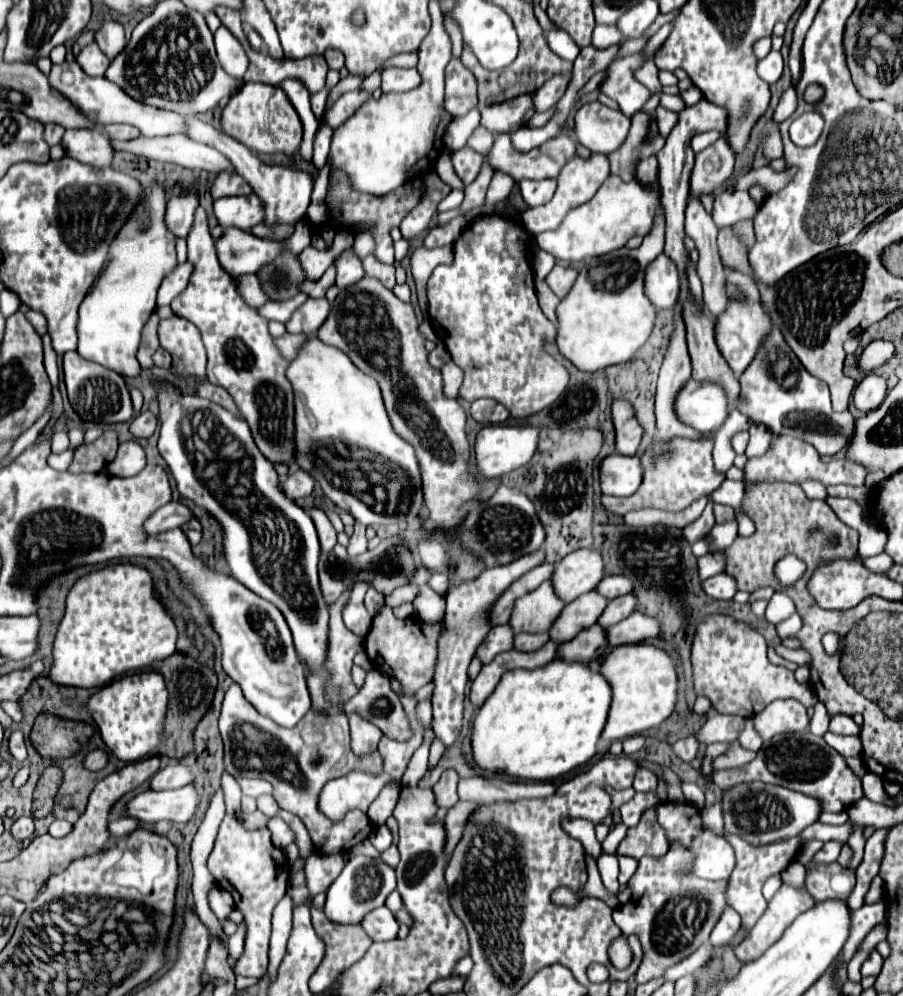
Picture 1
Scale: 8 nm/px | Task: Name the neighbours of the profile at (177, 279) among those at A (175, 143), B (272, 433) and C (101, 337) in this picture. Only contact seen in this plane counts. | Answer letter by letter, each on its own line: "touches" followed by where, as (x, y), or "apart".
A: apart
B: touches (187, 281)
C: touches (160, 284)

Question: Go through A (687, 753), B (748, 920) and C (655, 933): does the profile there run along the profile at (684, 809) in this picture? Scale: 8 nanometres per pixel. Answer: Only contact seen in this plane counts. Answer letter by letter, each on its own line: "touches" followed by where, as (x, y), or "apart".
A: apart
B: touches (734, 855)
C: touches (704, 878)

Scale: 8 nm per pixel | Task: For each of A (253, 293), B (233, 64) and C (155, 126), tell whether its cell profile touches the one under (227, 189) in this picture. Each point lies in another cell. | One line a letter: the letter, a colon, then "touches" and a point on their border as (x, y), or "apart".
A: apart
B: apart
C: apart

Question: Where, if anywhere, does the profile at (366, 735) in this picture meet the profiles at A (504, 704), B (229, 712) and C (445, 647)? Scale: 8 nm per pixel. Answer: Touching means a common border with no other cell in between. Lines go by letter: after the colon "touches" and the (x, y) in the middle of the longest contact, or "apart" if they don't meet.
A: apart
B: touches (350, 741)
C: apart

